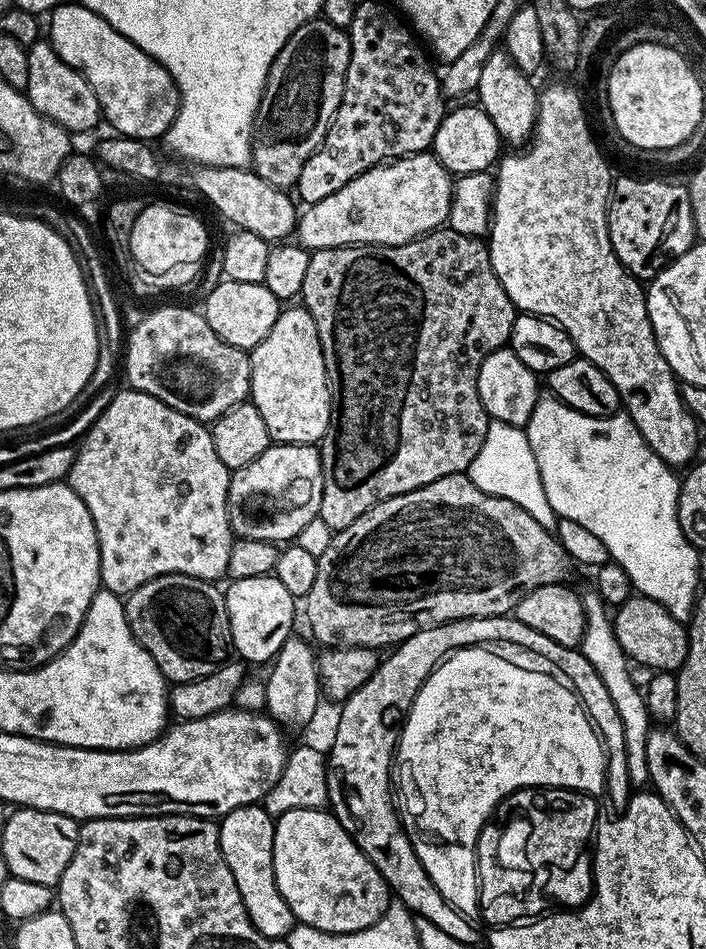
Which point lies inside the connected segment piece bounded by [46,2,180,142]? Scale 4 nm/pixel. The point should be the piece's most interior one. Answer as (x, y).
(137, 96)

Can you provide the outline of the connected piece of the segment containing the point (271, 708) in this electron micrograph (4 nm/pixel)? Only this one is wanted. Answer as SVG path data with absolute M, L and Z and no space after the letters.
M299 634L289 636L280 648L280 653L271 661L267 669L268 678L263 681L267 715L284 730L306 727L315 718L316 707L319 706L320 700L322 701L318 656L315 651L312 653L313 645L307 639L305 640Z

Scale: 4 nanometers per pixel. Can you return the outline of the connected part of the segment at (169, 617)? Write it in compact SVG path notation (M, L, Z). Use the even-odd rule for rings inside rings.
M166 574L138 586L138 590L131 592L124 600L124 613L134 638L144 647L146 654L154 658L165 681L181 684L206 678L206 674L214 674L214 670L229 663L233 651L230 618L224 592L216 587L210 580L199 580L186 574Z

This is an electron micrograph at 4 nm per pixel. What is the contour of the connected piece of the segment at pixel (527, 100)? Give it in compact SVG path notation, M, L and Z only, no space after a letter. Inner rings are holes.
M497 50L490 54L490 58L486 58L486 66L482 66L482 75L478 77L475 99L490 118L490 122L494 122L494 130L498 130L505 145L527 145L536 130L536 107L540 105L540 98L538 88L528 80L531 80L529 73L519 68L510 58L510 54L503 50Z

